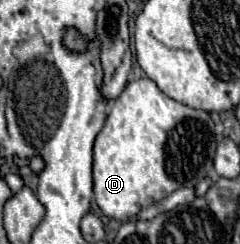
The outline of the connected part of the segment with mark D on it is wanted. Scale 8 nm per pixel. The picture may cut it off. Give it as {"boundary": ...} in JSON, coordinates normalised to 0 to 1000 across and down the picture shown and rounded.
{"boundary":[[[583,320],[542,336],[517,377],[483,402],[442,508],[400,557],[392,582],[392,811],[433,885],[525,910],[567,885],[592,852],[683,820],[742,770],[817,762],[883,697],[883,656],[900,623],[900,549],[892,500],[867,459],[767,434],[700,402],[625,320]]]}

